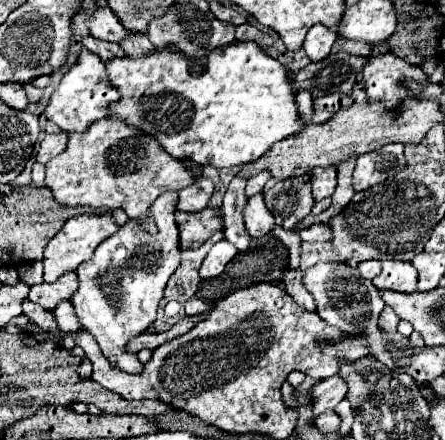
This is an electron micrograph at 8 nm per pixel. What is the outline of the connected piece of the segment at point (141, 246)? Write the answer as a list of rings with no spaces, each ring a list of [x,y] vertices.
[[[178,191],[160,195],[156,205],[152,205],[152,215],[158,225],[154,235],[146,233],[140,223],[128,221],[116,235],[100,243],[92,261],[82,263],[76,269],[78,291],[72,295],[70,303],[74,305],[82,331],[88,331],[98,341],[100,351],[114,367],[132,375],[142,373],[144,365],[138,361],[136,353],[126,351],[126,345],[132,337],[146,333],[156,321],[162,291],[182,261],[178,223],[174,219],[176,205]]]

